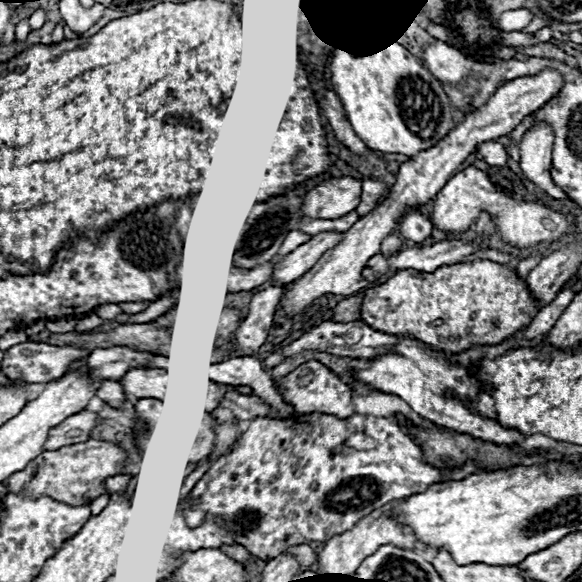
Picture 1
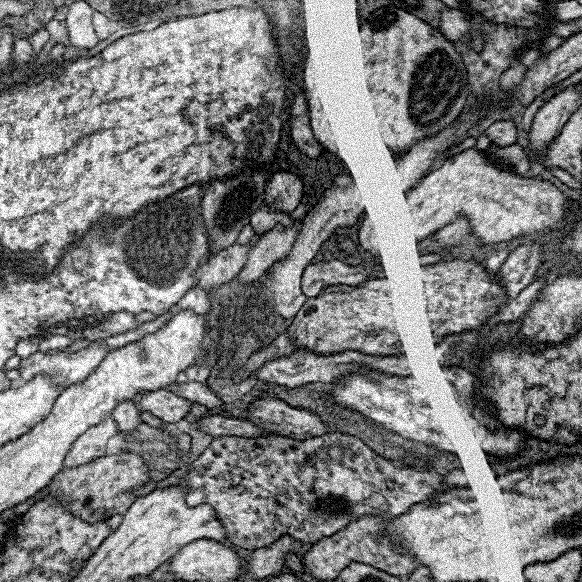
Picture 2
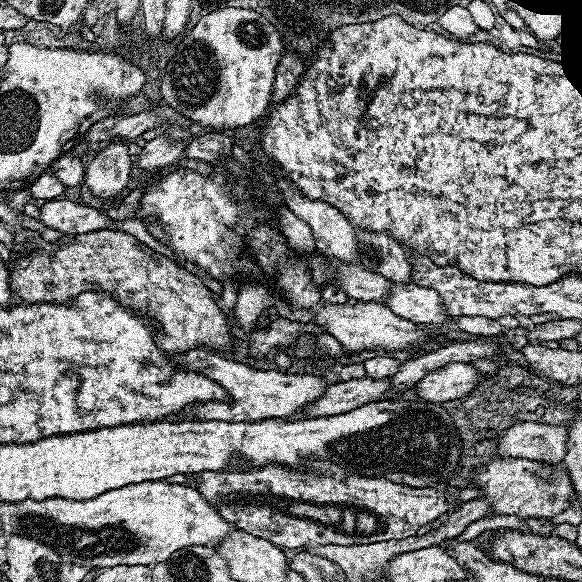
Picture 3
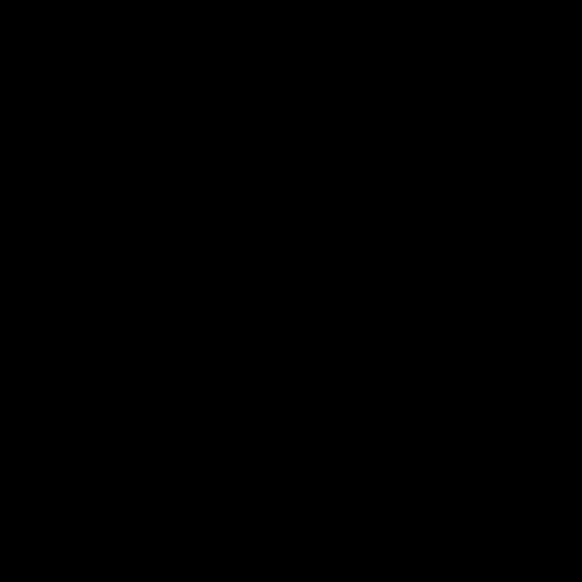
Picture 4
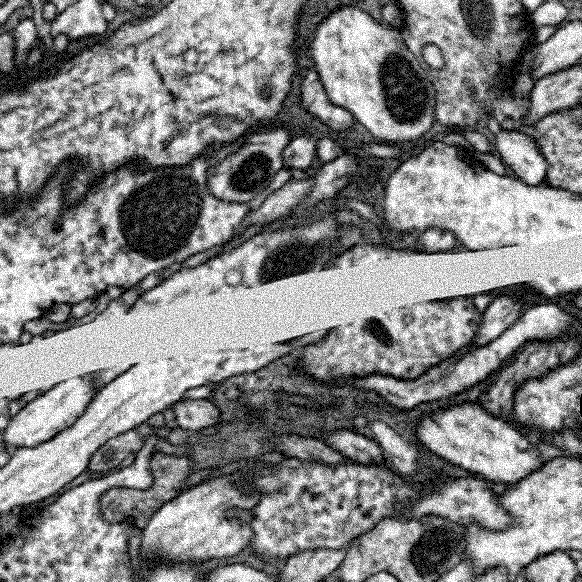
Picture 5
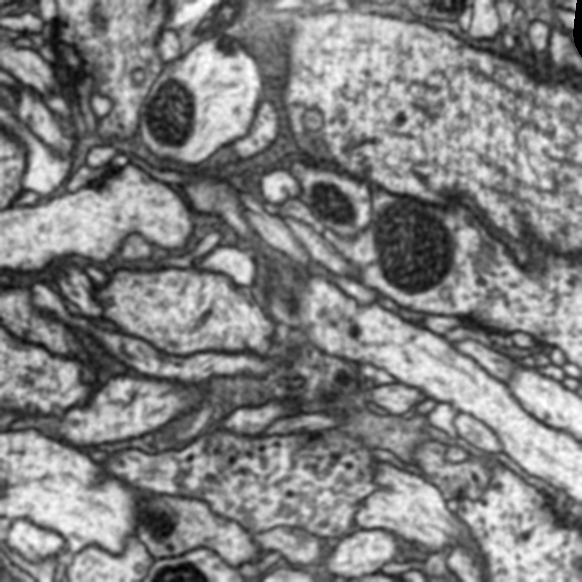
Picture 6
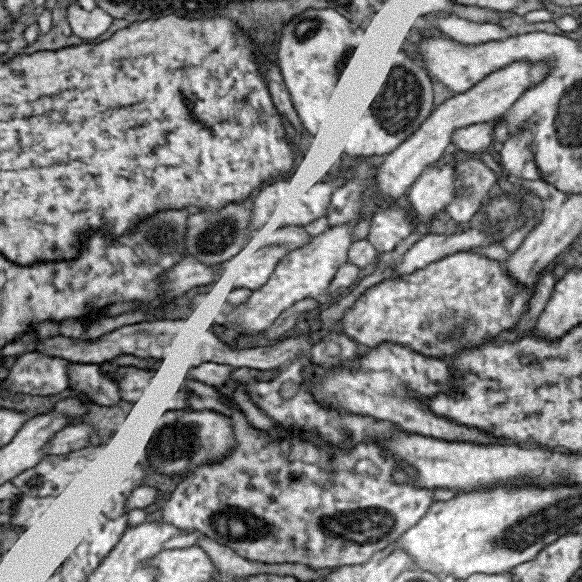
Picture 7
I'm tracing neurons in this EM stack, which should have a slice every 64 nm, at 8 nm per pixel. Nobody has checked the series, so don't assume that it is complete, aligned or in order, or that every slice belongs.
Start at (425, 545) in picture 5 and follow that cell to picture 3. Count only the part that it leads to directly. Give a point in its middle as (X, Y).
(254, 562)

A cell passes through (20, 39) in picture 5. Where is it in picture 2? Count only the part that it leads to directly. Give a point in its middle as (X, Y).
(23, 47)

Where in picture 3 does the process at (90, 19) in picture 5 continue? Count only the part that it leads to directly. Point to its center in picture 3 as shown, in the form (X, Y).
(457, 22)

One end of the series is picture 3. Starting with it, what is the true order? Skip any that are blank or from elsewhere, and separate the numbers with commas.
3, 7, 1, 2, 6, 5

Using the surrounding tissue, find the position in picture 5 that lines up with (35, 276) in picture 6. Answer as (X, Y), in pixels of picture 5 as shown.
(549, 294)

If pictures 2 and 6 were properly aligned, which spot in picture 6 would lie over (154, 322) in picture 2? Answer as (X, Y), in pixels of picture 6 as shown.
(414, 321)

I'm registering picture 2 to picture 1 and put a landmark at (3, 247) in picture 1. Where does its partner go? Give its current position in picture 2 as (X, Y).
(11, 262)

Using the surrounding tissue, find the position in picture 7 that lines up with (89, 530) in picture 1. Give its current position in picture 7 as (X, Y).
(127, 542)

